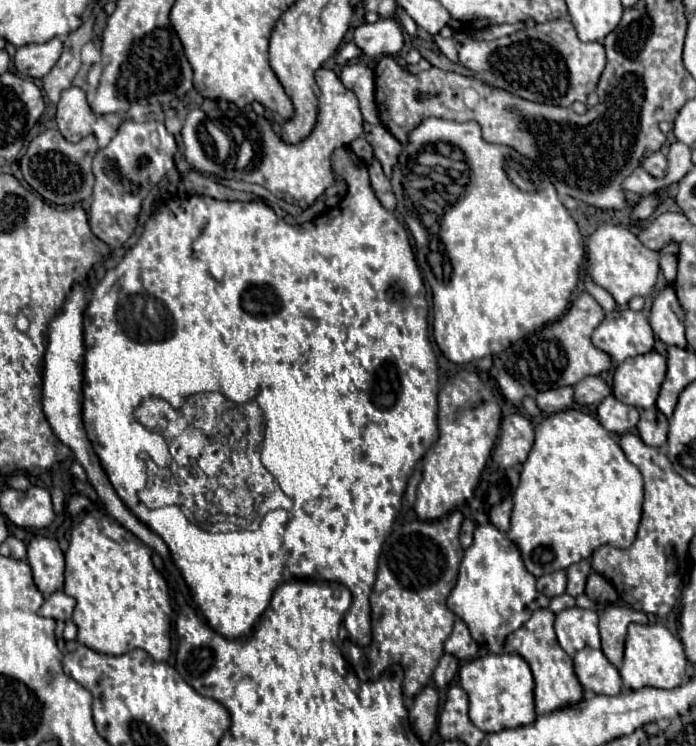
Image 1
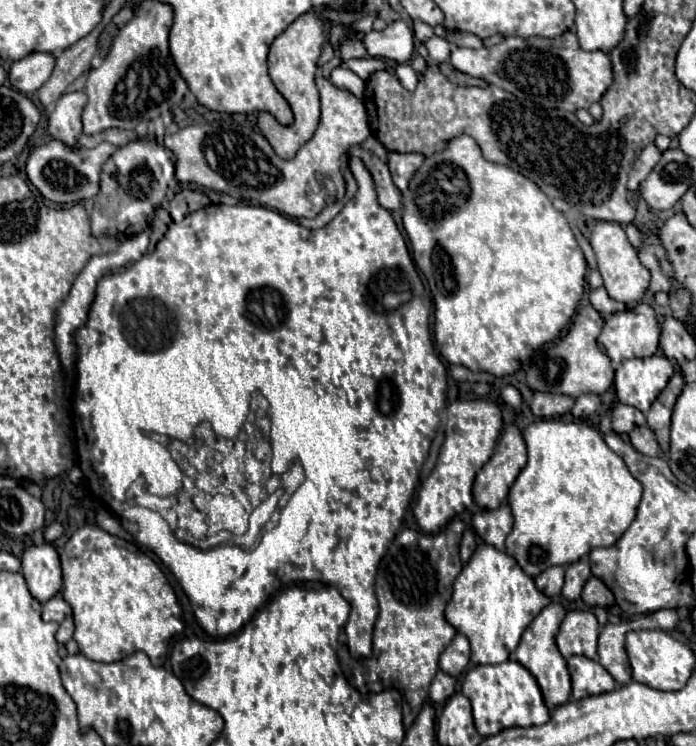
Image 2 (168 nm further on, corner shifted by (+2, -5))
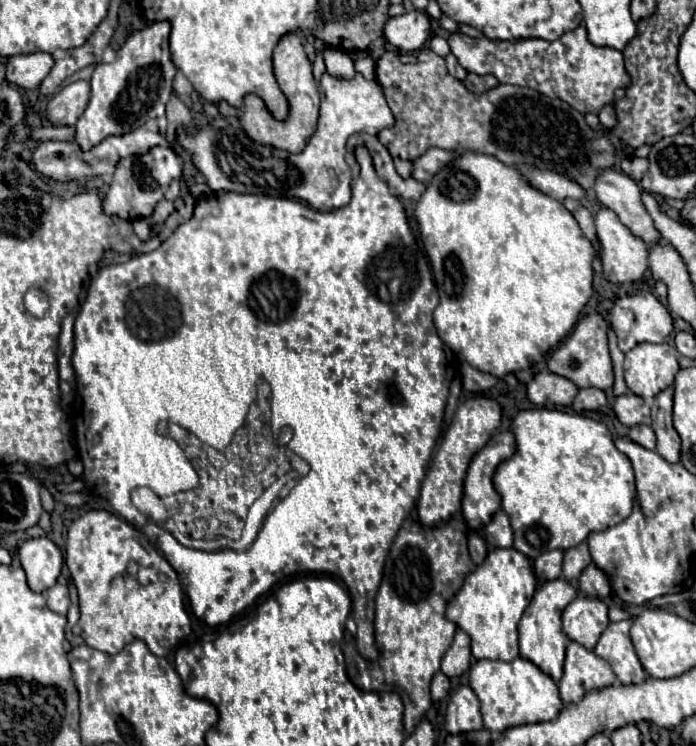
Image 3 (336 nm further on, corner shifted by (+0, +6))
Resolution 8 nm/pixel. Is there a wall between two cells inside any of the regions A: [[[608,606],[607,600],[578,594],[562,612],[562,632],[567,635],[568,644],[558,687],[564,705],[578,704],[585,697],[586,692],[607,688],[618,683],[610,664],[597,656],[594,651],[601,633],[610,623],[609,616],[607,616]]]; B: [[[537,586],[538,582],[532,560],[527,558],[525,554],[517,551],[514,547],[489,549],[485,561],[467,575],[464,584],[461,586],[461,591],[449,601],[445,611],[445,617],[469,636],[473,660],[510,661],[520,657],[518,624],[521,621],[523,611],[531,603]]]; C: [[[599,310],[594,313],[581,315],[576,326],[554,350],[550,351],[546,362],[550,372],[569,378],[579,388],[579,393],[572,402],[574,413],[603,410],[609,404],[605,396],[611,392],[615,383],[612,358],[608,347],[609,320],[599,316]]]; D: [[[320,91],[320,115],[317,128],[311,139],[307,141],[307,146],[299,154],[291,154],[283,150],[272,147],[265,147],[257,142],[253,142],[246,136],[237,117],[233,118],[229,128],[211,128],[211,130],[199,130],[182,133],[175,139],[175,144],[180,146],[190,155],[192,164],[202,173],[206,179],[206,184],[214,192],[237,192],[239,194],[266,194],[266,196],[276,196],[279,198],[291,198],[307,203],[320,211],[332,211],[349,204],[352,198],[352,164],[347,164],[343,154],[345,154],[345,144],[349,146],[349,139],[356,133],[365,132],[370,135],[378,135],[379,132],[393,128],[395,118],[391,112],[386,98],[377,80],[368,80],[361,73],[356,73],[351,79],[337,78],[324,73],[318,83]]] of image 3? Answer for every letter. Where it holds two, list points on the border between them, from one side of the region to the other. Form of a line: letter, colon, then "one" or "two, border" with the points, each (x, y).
A: two, border (568, 641), (576, 641), (593, 651)
B: one
C: two, border (579, 389), (582, 387), (598, 387), (607, 393)
D: one

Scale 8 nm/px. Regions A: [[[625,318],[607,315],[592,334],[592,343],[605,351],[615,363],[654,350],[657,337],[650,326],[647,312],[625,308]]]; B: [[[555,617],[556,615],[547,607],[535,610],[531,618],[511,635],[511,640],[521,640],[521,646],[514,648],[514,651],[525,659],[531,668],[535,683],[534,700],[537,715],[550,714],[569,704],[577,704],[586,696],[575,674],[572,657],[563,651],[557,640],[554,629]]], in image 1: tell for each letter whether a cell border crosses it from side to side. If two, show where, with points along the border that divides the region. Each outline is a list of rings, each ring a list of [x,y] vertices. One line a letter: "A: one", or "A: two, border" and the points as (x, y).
A: one
B: one

